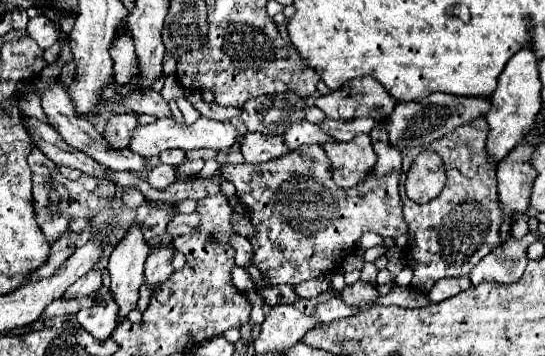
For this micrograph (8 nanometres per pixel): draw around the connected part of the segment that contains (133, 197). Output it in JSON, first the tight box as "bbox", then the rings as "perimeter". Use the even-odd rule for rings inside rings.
{"bbox":[124,187,144,209],"perimeter":[[[130,187],[130,189],[124,193],[124,203],[126,203],[130,209],[134,209],[134,207],[138,207],[138,205],[144,203],[144,195],[142,195],[137,188]]]}

